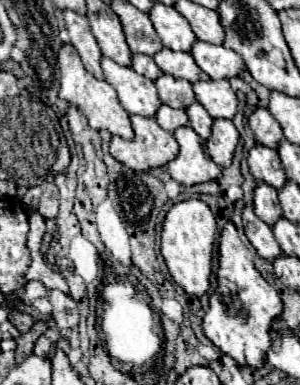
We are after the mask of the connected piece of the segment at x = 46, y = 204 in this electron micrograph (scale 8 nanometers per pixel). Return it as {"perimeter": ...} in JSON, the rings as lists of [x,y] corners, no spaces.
{"perimeter":[[[52,176],[46,180],[46,192],[42,194],[42,198],[40,198],[40,202],[38,202],[38,214],[44,218],[44,220],[52,220],[52,218],[56,218],[56,214],[58,214],[58,206],[60,206],[60,202],[58,202],[58,188],[54,186],[54,182],[52,182]]]}

